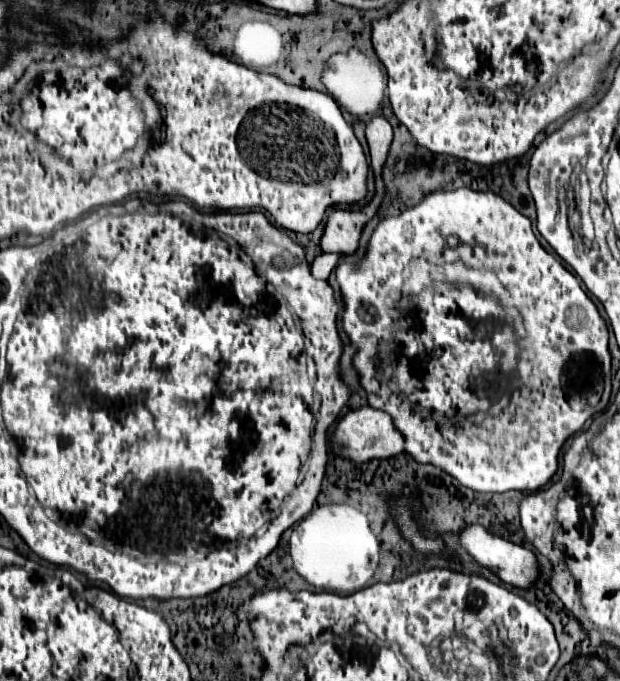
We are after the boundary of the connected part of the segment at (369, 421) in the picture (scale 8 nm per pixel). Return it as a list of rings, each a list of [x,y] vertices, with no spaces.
[[[371,406],[353,410],[347,416],[343,416],[339,426],[335,428],[335,434],[331,436],[331,450],[337,456],[343,456],[355,462],[367,462],[371,458],[391,458],[391,456],[401,454],[403,446],[405,446],[403,434],[395,430],[393,418],[387,412],[375,410]]]

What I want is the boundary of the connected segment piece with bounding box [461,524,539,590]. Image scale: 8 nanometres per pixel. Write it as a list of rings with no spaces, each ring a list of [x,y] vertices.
[[[473,524],[473,526],[467,526],[461,534],[461,544],[469,550],[469,554],[475,556],[475,560],[489,568],[491,572],[495,572],[503,582],[515,586],[515,588],[529,588],[537,582],[539,578],[539,562],[535,558],[535,554],[523,546],[517,546],[505,538],[499,538],[499,536],[493,536],[491,532],[487,532],[483,526],[479,524]]]

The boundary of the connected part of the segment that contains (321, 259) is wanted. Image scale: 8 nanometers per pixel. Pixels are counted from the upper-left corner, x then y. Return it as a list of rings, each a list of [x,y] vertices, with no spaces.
[[[321,254],[321,256],[317,256],[315,262],[311,264],[313,276],[321,278],[321,280],[327,280],[329,274],[337,268],[337,264],[339,264],[341,258],[343,258],[341,254]]]

